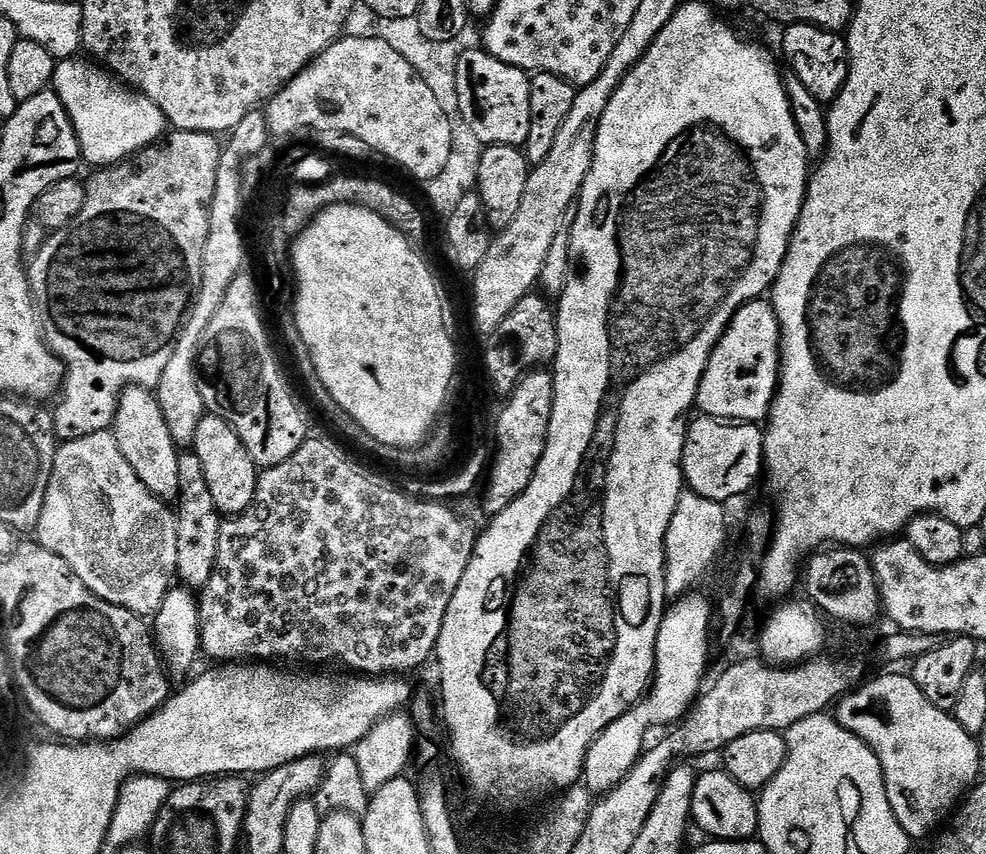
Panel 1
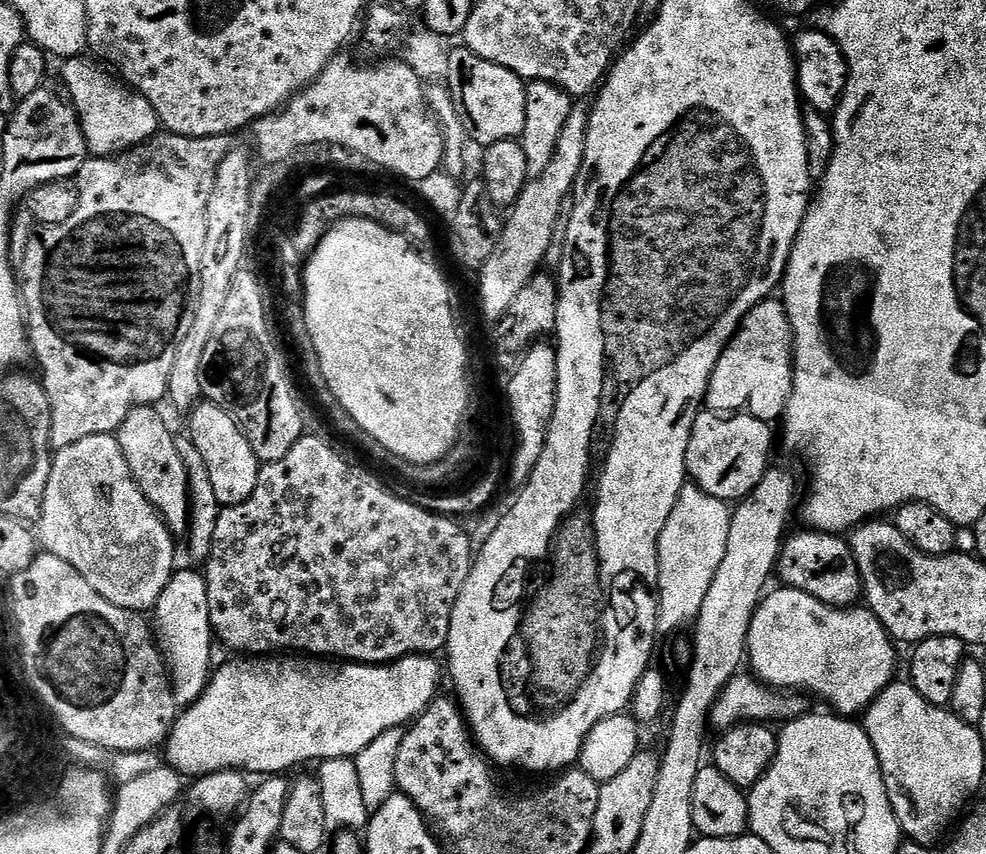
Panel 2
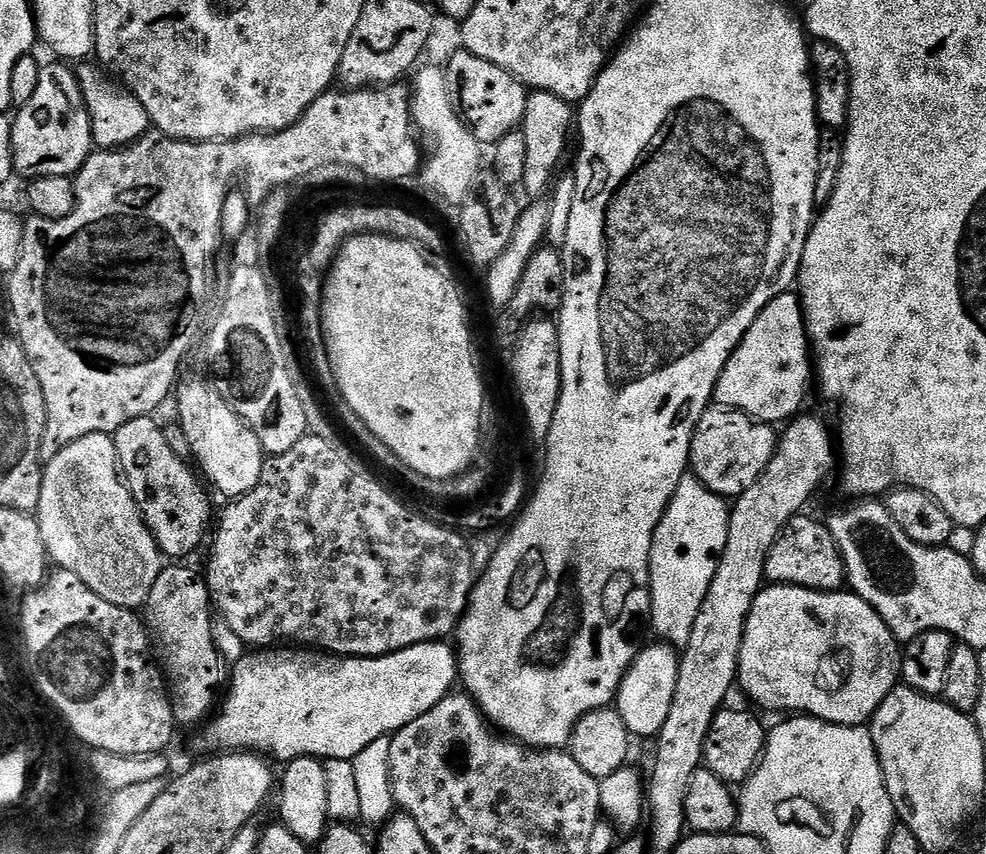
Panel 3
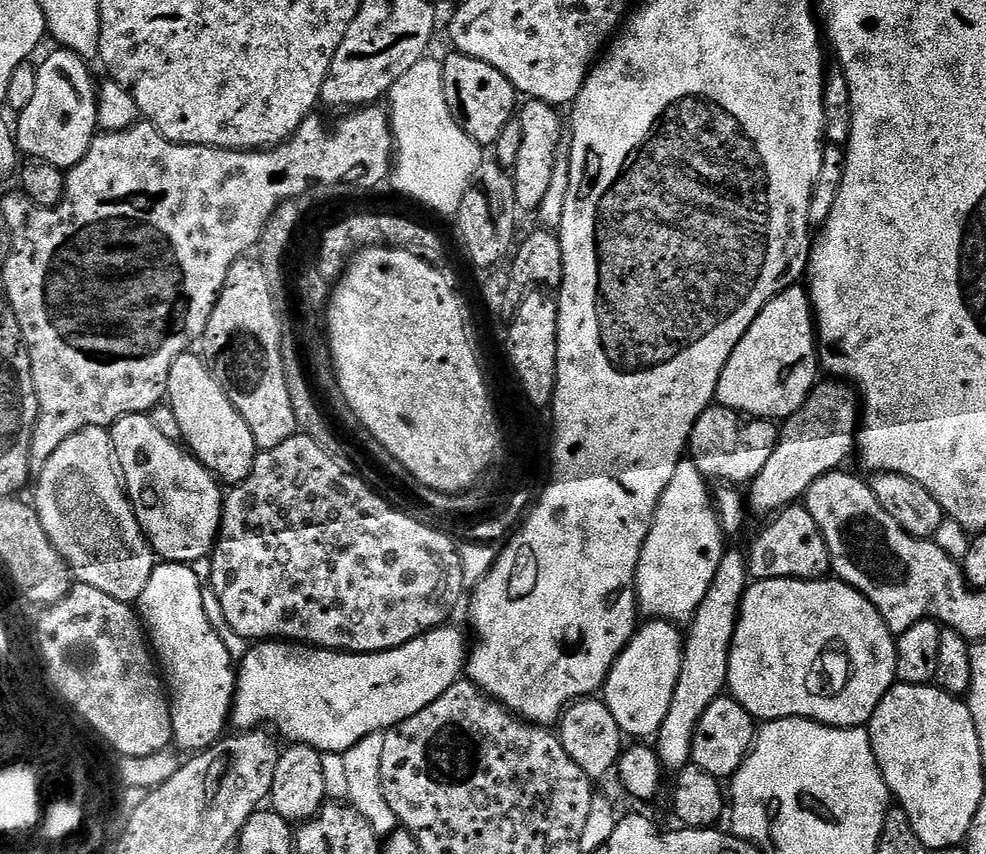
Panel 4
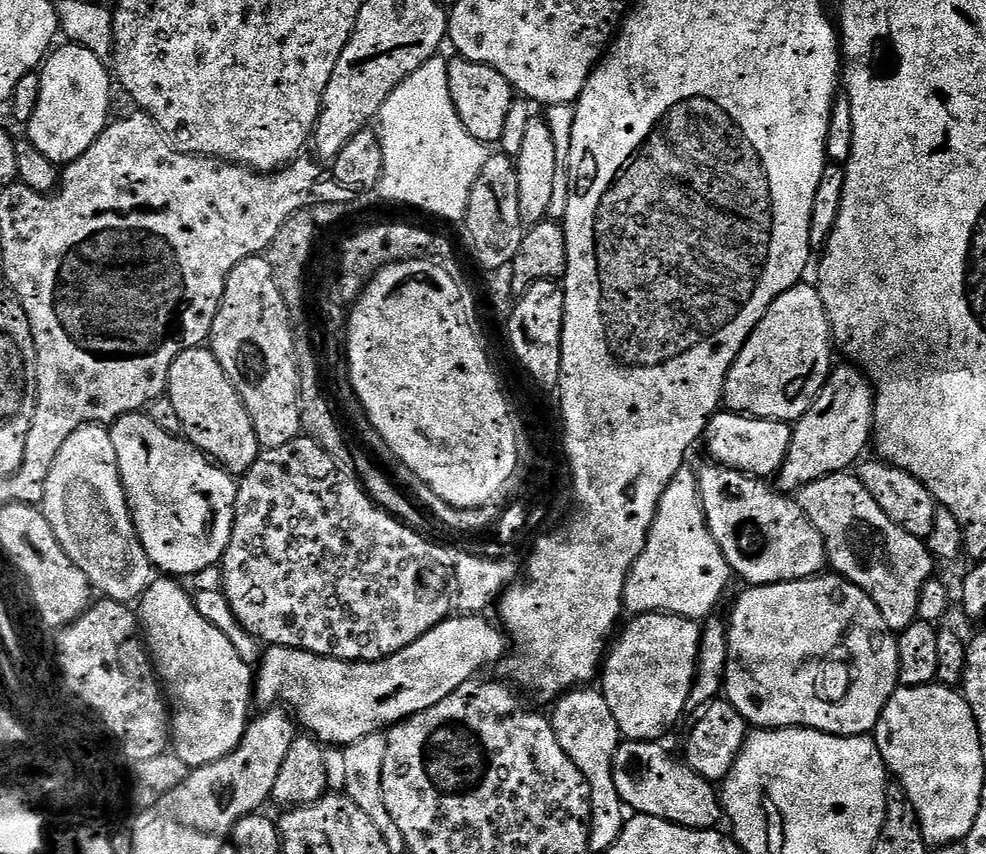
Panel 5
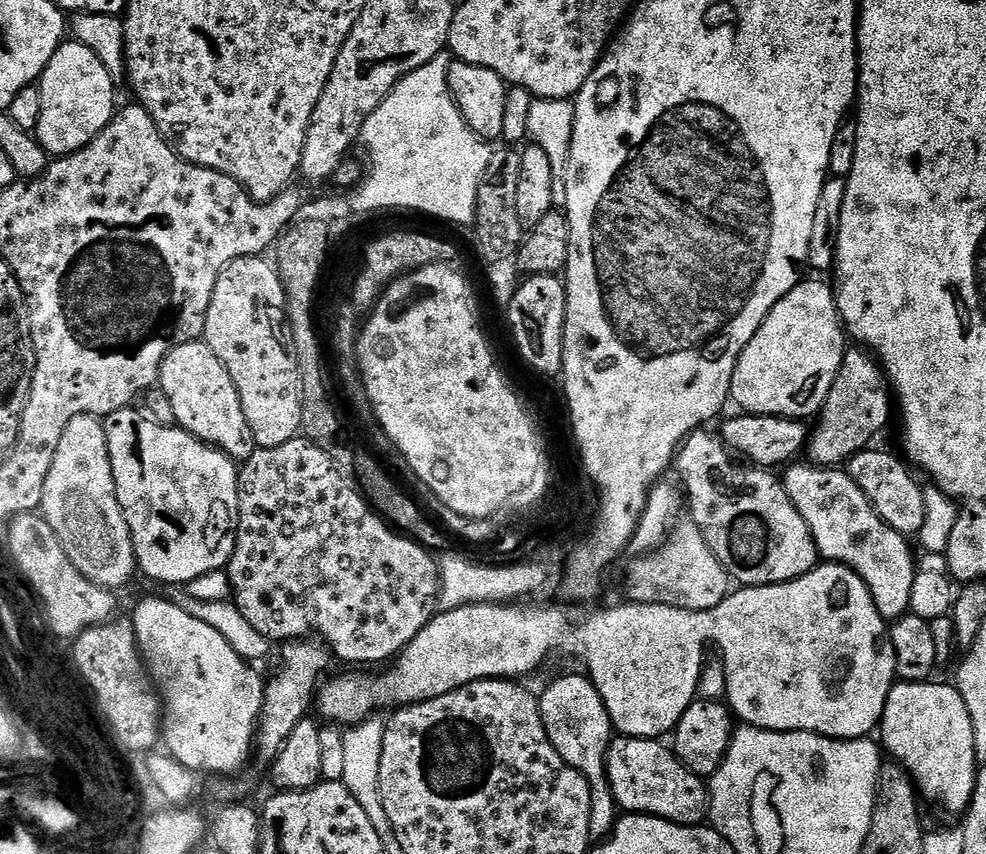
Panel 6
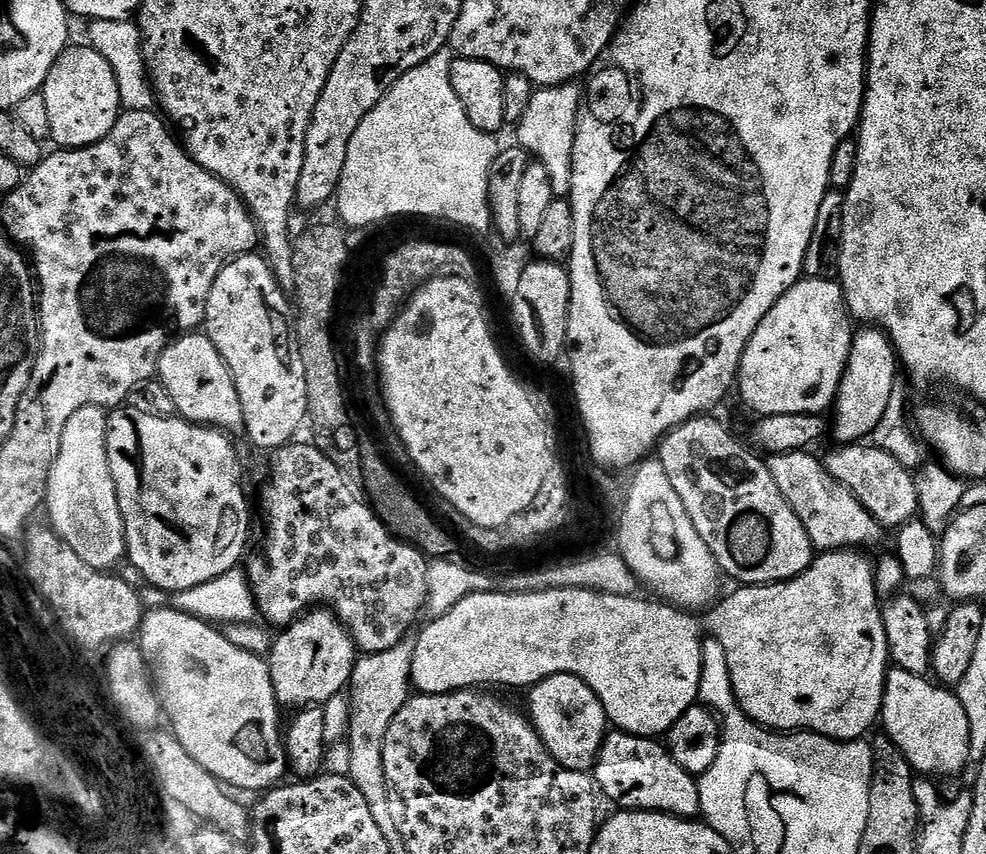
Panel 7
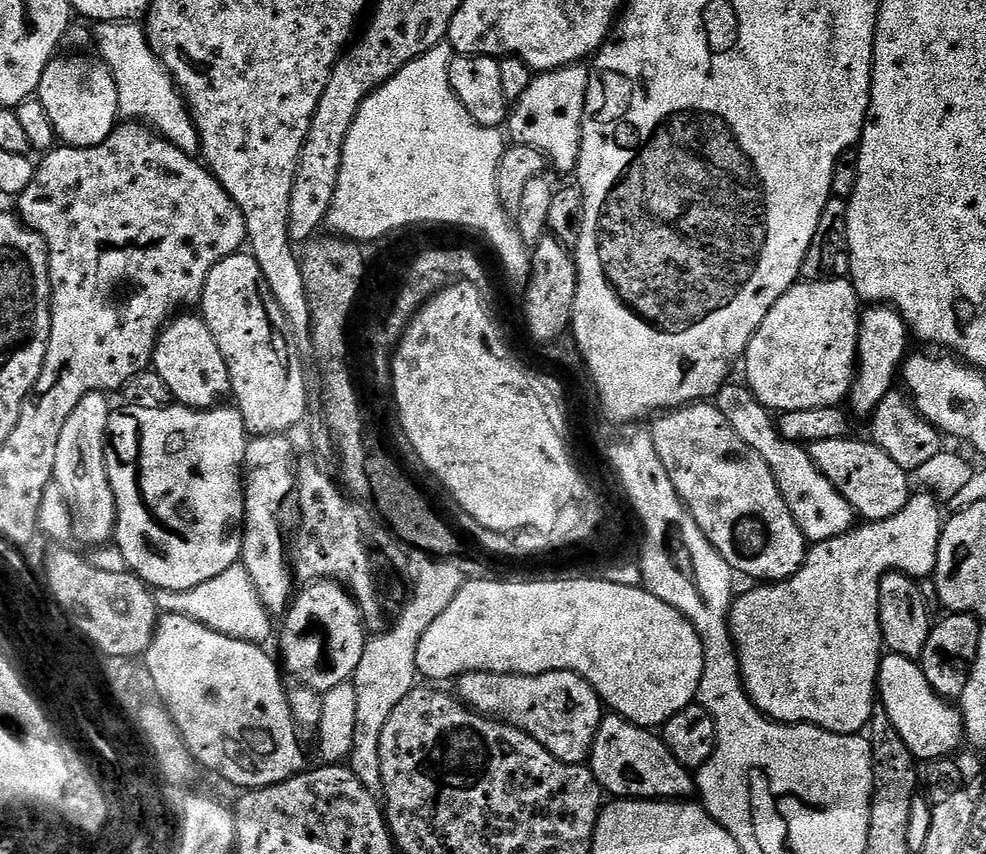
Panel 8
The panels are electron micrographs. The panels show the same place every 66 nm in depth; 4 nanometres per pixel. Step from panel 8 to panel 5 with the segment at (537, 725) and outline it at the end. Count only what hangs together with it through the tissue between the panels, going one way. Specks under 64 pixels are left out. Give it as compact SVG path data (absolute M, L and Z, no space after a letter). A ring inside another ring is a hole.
M580 686L568 690L555 701L556 709L550 712L552 729L558 738L558 746L566 750L570 762L582 770L582 778L590 786L593 813L608 812L611 808L621 807L620 795L614 786L612 777L612 759L622 743L620 727L610 714L603 691L592 689L592 686Z

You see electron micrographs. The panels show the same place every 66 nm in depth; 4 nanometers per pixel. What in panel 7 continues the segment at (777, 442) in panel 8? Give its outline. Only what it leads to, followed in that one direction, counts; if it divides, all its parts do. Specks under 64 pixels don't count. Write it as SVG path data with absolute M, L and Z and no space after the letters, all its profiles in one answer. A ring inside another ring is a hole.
M808 450L772 454L767 457L766 463L774 482L778 482L778 490L782 490L782 498L786 498L786 502L790 502L790 506L794 510L794 514L798 514L802 526L806 526L813 549L867 550L866 548L874 547L883 538L885 529L864 509L862 502L846 485L840 484L828 473L825 461L821 457L819 460L818 457L811 456L812 454Z

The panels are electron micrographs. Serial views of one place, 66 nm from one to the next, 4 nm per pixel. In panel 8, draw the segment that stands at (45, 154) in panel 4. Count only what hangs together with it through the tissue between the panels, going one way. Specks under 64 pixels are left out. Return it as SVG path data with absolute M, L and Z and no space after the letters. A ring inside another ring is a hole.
M64 54L53 58L42 74L38 98L42 106L46 106L46 114L50 114L50 122L54 126L57 137L69 148L93 148L102 142L118 126L120 107L118 106L118 86L114 82L112 72L107 64L95 59L87 60L84 54Z

